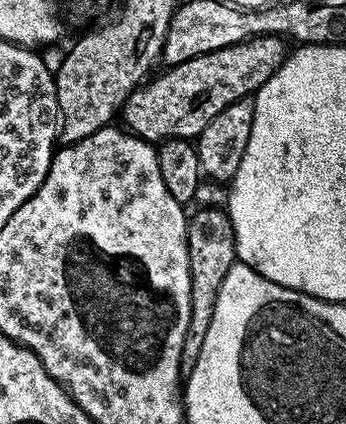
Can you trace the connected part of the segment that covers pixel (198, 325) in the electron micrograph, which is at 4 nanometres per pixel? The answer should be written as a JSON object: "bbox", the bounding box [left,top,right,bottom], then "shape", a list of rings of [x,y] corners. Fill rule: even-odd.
{"bbox":[180,207,237,374],"shape":[[[223,207],[200,208],[196,213],[191,213],[188,216],[186,246],[190,258],[190,326],[186,330],[186,342],[182,342],[180,370],[184,374],[192,371],[198,354],[202,354],[202,342],[206,342],[210,322],[214,322],[214,306],[218,302],[222,282],[226,274],[230,274],[230,266],[237,263],[236,239],[227,211]]]}

